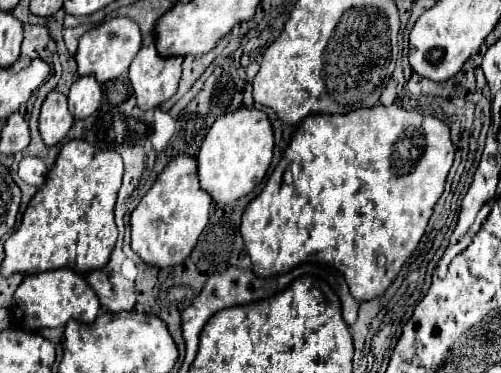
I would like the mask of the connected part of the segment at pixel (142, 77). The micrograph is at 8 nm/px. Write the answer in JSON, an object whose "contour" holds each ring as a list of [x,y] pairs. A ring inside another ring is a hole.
{"contour":[[[155,43],[143,45],[129,67],[129,81],[141,109],[155,109],[177,91],[183,57],[159,55]]]}

